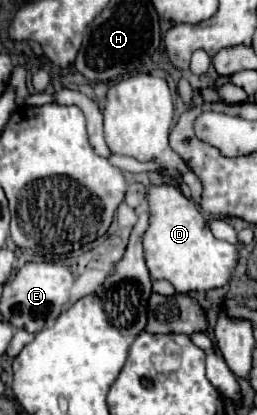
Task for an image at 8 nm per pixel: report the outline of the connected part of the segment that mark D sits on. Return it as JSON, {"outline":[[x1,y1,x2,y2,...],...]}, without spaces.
{"outline":[[149,184,147,186,147,212,149,212,149,226,143,234,143,254,153,280,169,280,177,292,201,292,211,288,221,288,229,282,231,272,237,264,239,252,225,240,217,240,211,234,209,220,199,212,193,200,185,198,177,186,169,184]]}

